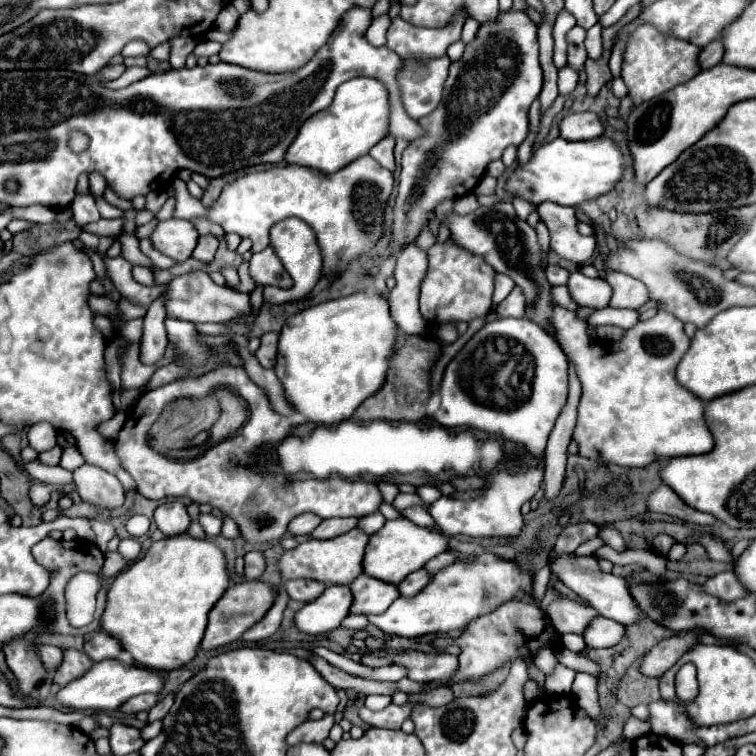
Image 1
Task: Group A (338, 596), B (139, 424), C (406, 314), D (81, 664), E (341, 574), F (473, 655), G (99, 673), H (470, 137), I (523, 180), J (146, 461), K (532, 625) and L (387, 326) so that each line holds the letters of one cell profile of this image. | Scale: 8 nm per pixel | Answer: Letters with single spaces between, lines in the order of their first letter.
A
B J
C
D
E
F K
G
H
I
L

